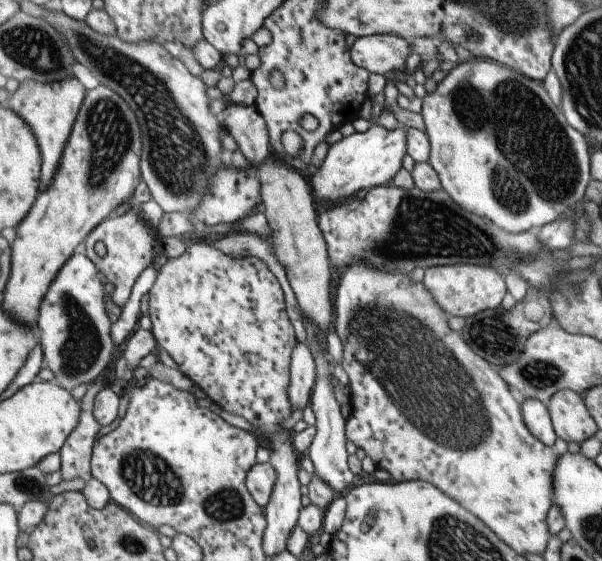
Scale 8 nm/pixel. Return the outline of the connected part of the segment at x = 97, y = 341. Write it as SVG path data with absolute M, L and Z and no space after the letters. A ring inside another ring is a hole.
M77 251L51 281L37 312L36 332L43 352L42 366L69 392L77 385L91 384L117 356L119 346L111 339L111 323L103 301L105 288L99 277L95 265Z

